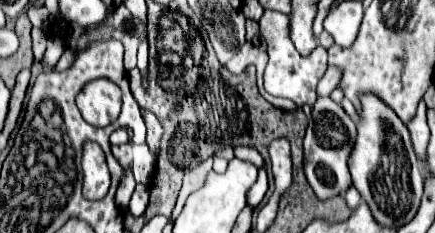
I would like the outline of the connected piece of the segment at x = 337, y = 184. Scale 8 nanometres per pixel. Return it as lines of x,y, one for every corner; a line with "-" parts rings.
330,96
318,98
312,108
310,124
304,138
304,172
320,200
344,194
346,188
350,186
350,172
346,160
350,156
350,146
354,144
354,136
356,136
354,122
342,110
342,106
336,104

